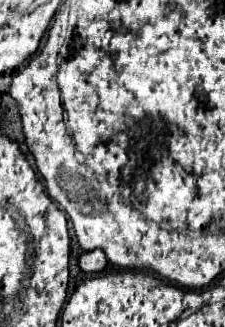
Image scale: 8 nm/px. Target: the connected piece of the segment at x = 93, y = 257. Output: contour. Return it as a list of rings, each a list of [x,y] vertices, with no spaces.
[[[90,250],[90,252],[84,252],[82,256],[80,256],[80,260],[78,260],[78,264],[80,264],[80,270],[82,272],[90,272],[90,274],[94,274],[94,272],[102,272],[104,268],[106,268],[106,254],[102,252],[102,250]]]

